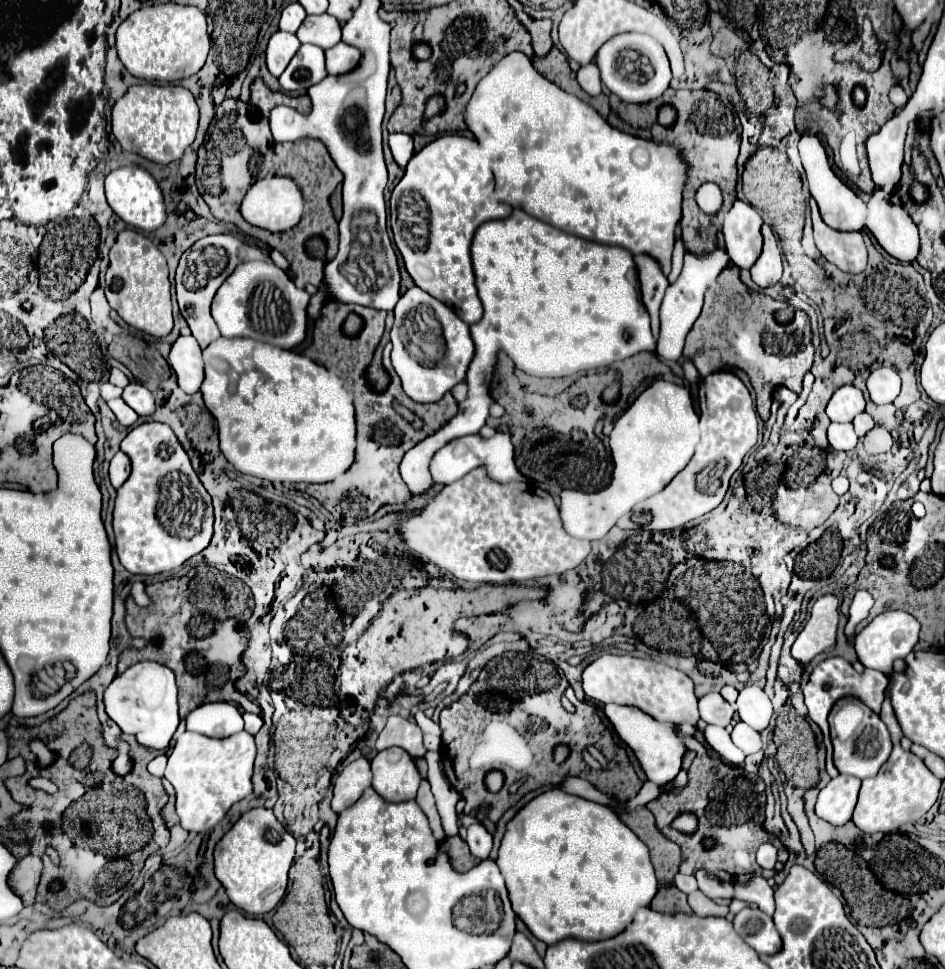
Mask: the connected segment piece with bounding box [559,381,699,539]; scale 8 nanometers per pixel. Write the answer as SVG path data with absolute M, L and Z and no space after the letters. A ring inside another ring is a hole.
M653 381L617 419L609 435L611 455L615 459L613 481L603 491L595 493L571 489L561 491L559 509L565 531L583 539L603 539L615 525L615 521L623 517L623 513L629 513L629 509L641 503L641 499L647 499L665 489L671 479L681 469L685 469L685 465L693 457L697 441L699 417L693 409L689 389L667 381ZM627 495L631 495L631 503L625 503Z

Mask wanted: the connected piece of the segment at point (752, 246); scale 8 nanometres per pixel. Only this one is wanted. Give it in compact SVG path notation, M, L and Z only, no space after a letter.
M735 201L727 219L723 223L725 235L725 249L731 261L741 267L749 269L763 249L763 235L761 235L763 219L755 207L745 201Z

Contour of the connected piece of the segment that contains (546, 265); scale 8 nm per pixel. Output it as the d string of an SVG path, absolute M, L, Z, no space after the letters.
M515 209L507 219L487 221L477 229L471 243L471 257L485 315L479 323L471 325L475 357L467 369L465 379L469 385L469 397L459 403L459 415L451 419L451 425L419 441L413 449L405 453L401 461L401 477L407 483L411 495L423 495L433 487L429 463L433 453L437 453L441 445L447 445L447 441L453 441L455 437L479 433L485 425L489 417L489 383L493 377L495 355L499 349L503 349L513 359L515 367L525 371L527 375L551 379L569 377L587 369L609 367L611 363L633 357L639 351L655 349L649 313L639 293L637 269L633 263L633 255L627 249L579 239L527 215L521 209Z

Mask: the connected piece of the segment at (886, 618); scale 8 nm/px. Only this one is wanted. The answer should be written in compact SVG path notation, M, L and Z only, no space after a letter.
M893 609L885 611L881 615L877 615L869 625L865 625L863 631L859 631L855 635L857 657L863 663L863 667L877 669L891 679L893 677L893 661L905 659L907 653L913 651L913 647L919 641L919 631L921 631L921 625L913 615L909 615L905 611L893 611Z

